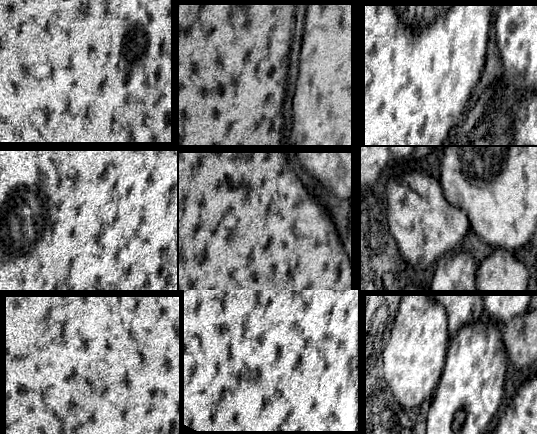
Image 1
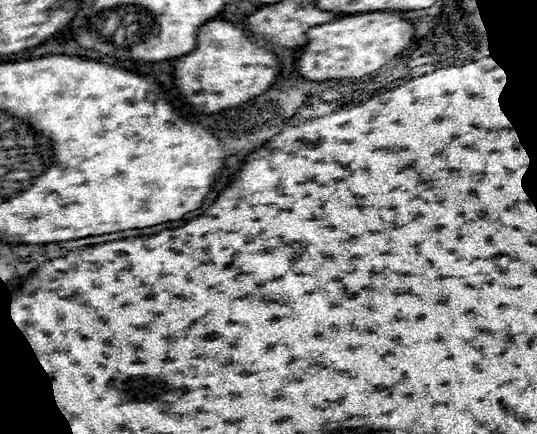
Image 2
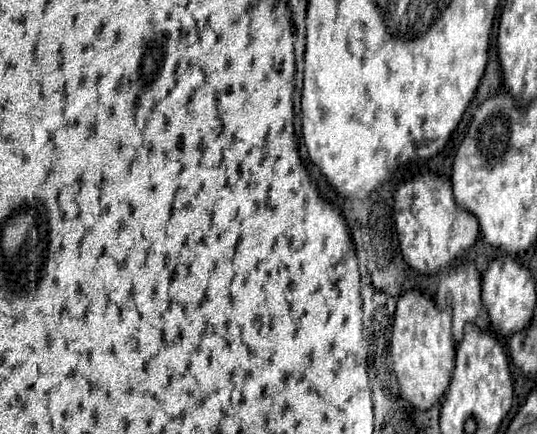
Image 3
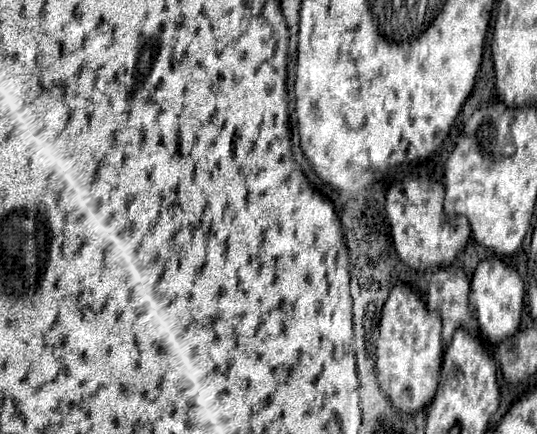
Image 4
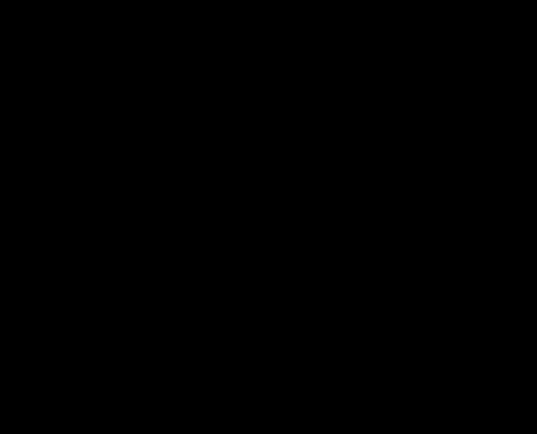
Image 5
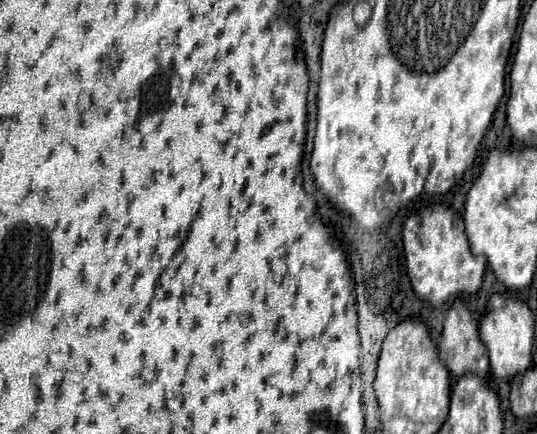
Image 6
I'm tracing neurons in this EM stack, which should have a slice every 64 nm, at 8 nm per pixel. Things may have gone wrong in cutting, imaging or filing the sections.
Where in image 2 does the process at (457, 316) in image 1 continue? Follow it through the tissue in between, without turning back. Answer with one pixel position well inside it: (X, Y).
(284, 23)

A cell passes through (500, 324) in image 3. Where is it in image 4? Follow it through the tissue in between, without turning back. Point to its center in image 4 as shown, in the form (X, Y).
(497, 290)

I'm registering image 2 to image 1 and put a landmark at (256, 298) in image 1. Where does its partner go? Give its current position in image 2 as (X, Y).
(353, 209)

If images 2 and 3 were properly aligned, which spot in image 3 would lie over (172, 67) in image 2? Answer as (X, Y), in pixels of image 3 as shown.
(441, 171)

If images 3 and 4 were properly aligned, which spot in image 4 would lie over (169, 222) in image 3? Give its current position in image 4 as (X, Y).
(162, 207)

